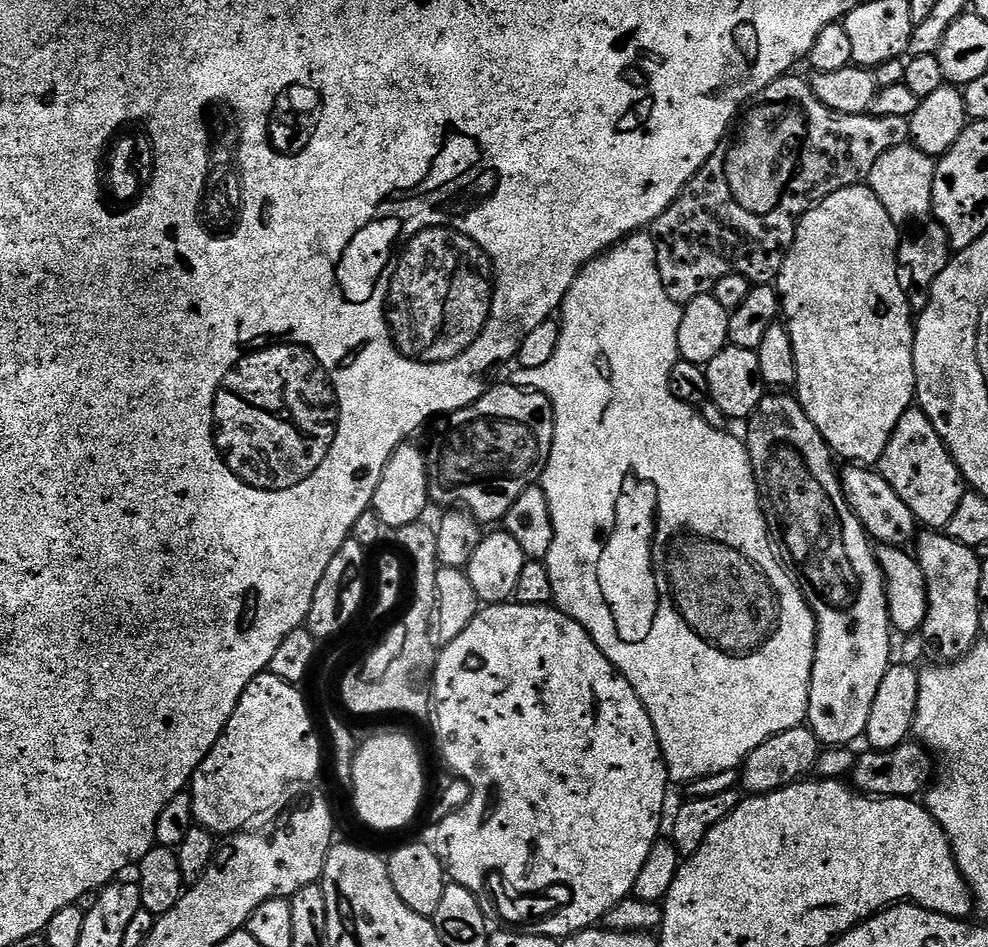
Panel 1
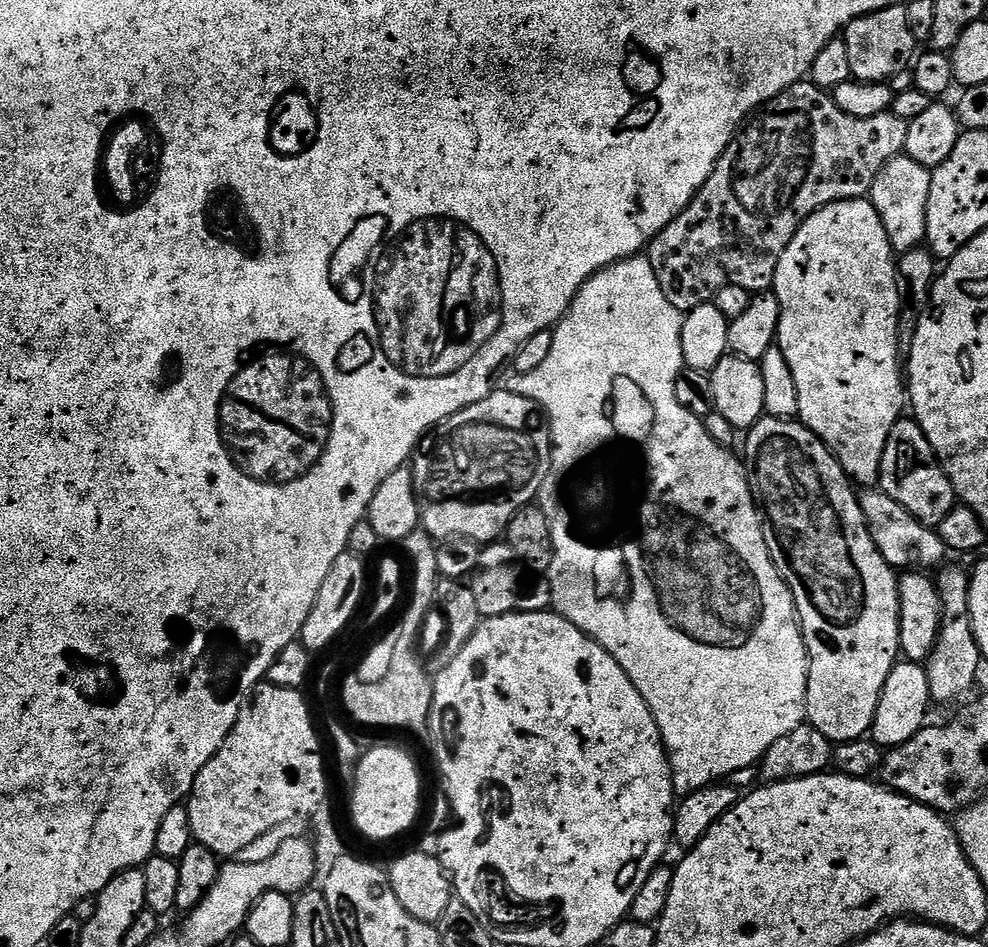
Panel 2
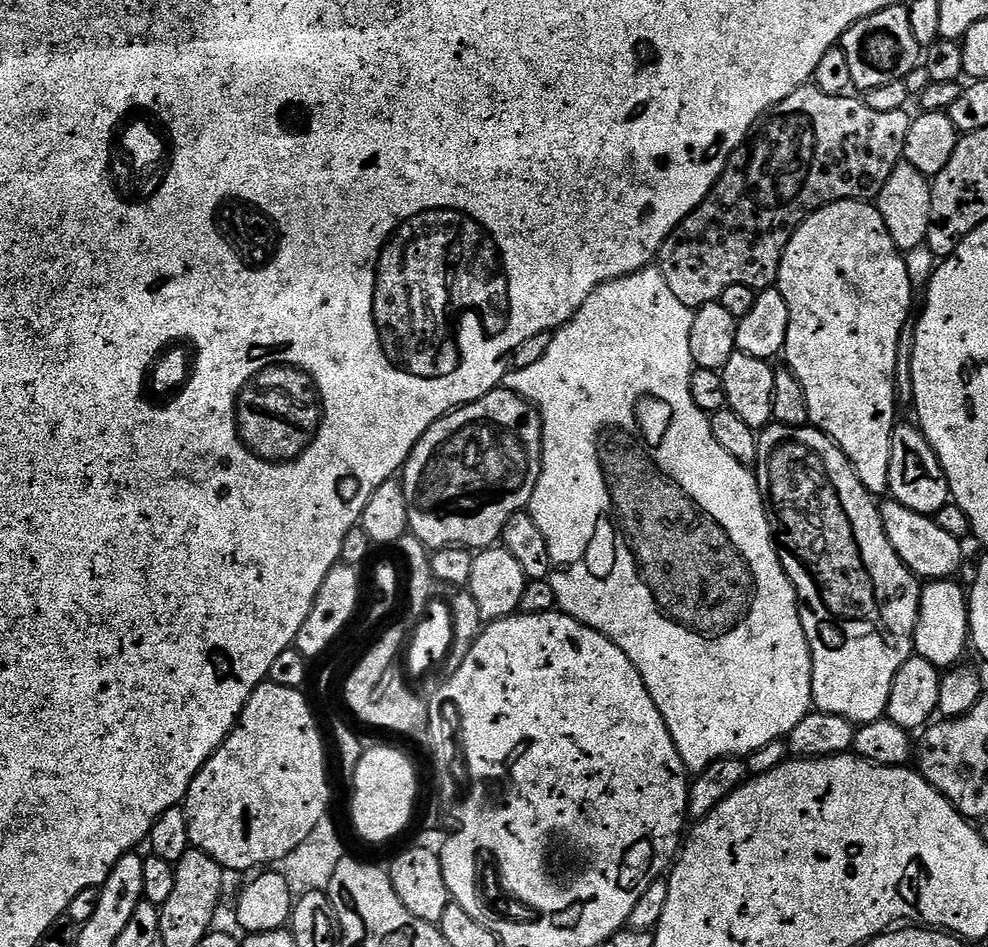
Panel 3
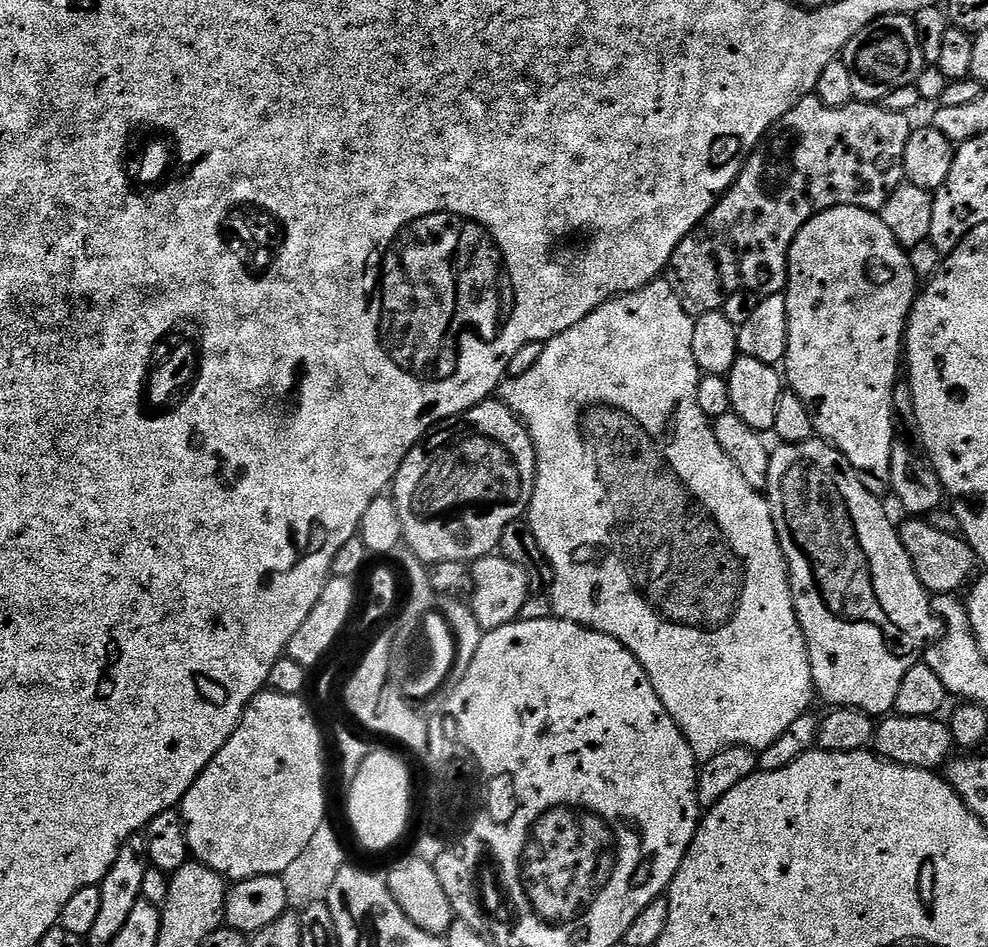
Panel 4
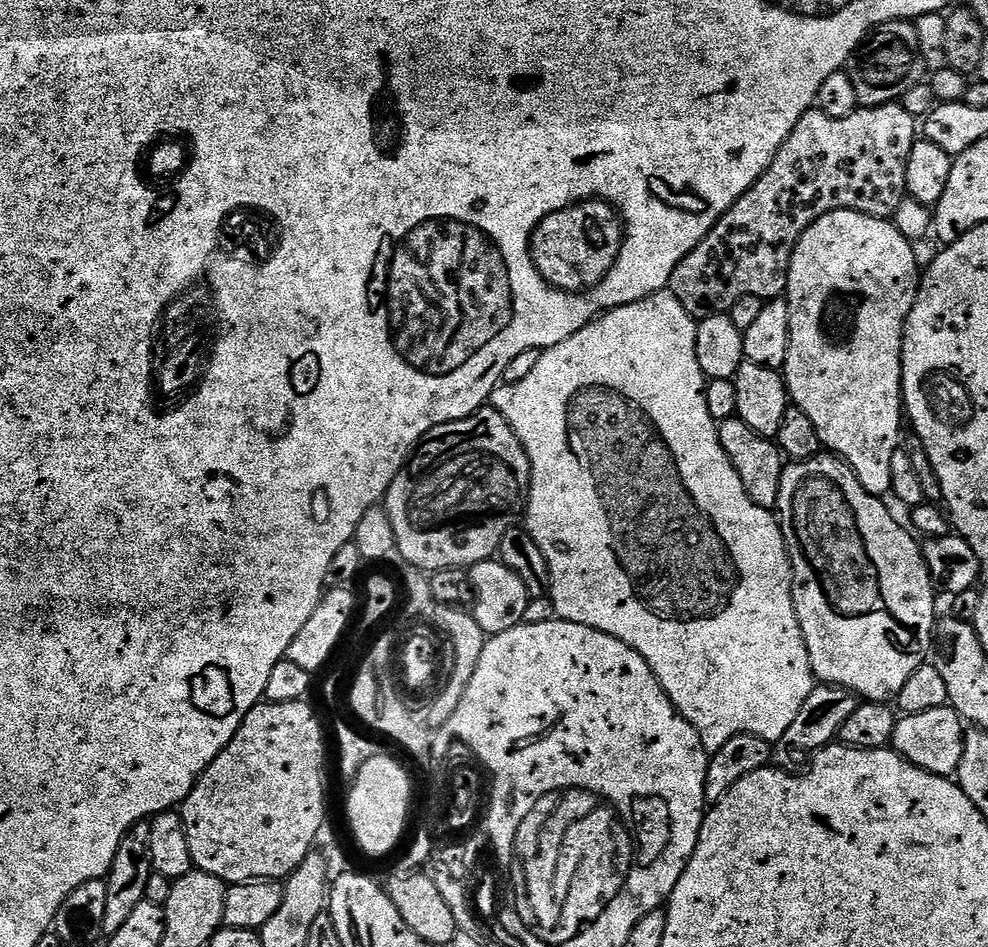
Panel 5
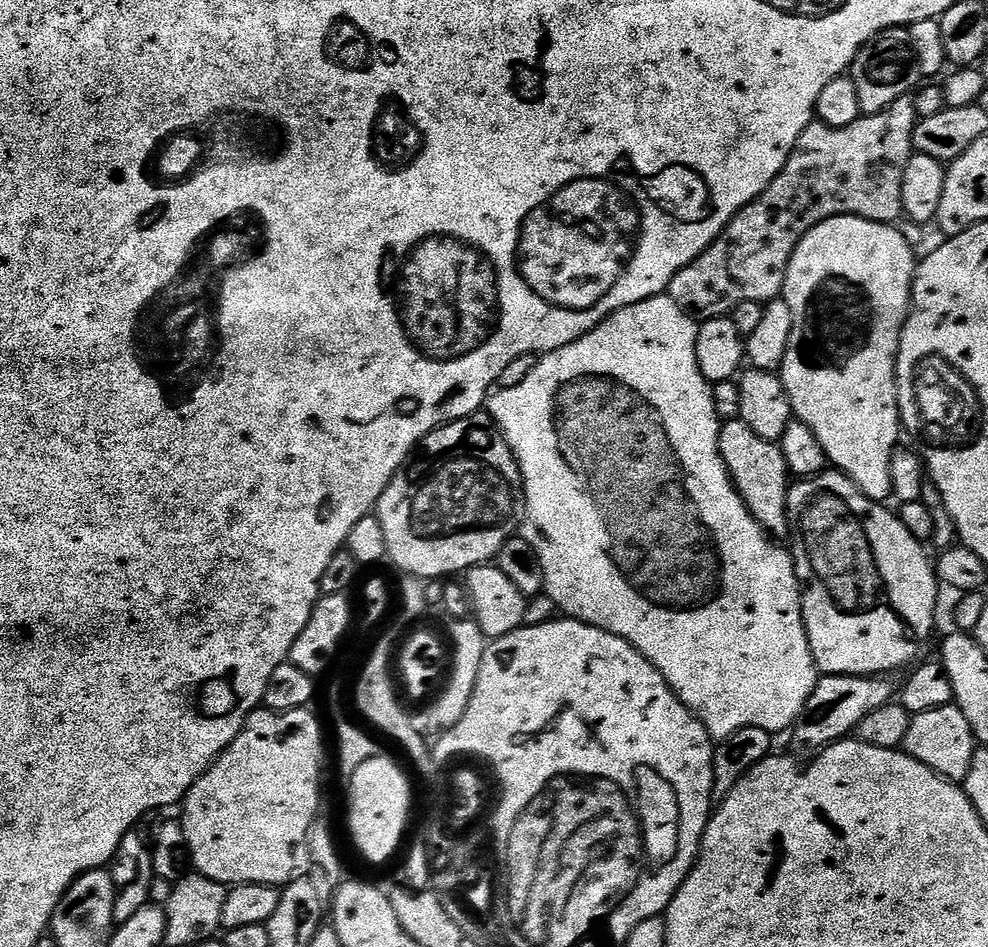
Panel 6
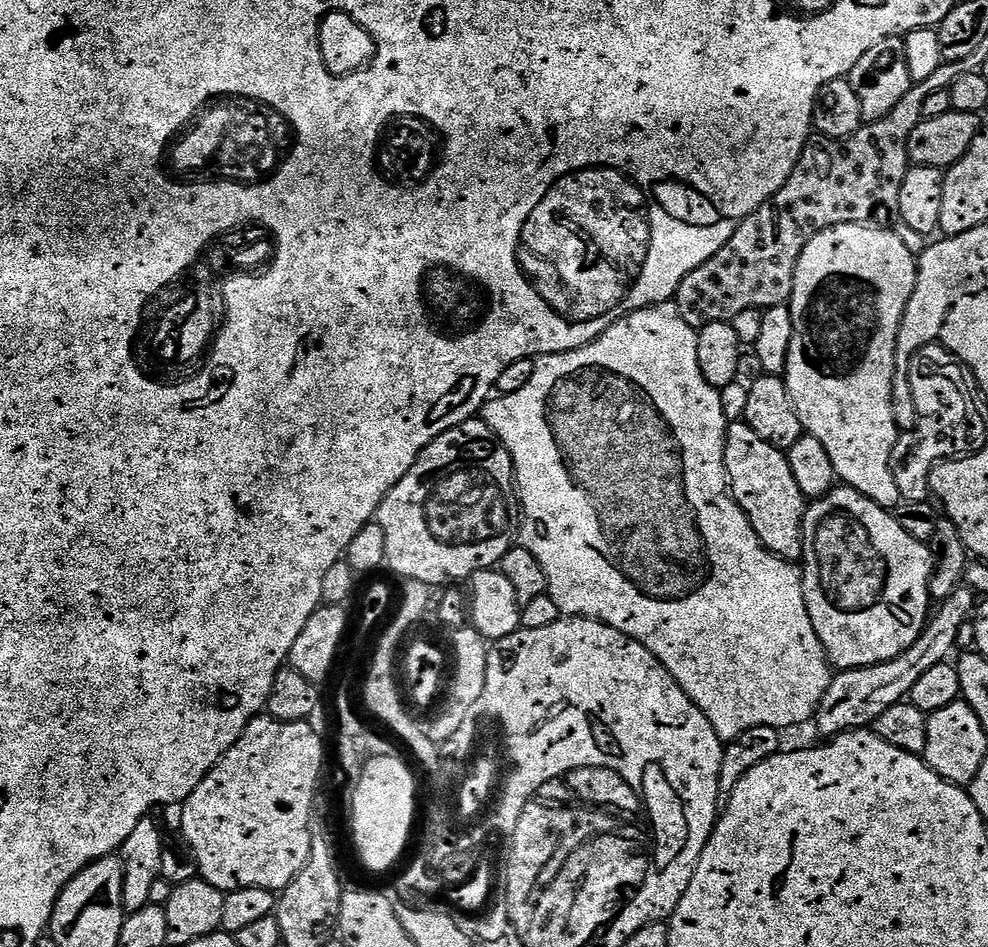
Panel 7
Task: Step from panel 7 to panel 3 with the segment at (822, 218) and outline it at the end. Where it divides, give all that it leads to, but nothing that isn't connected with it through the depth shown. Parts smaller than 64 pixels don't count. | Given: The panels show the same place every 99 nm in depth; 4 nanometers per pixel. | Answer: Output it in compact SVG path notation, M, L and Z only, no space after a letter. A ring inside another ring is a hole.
M805 86L794 90L790 98L778 102L771 112L763 117L758 130L749 135L747 141L737 148L724 168L724 173L718 178L716 185L710 190L710 194L695 208L686 219L666 238L666 242L660 248L658 267L660 276L666 278L668 292L674 294L678 302L682 302L684 308L693 310L704 304L714 304L719 301L729 286L750 286L757 290L771 288L778 278L778 270L782 262L782 254L786 246L801 224L819 208L827 208L830 204L837 204L843 200L859 200L872 202L880 195L886 186L887 179L893 174L895 168L904 160L904 147L906 146L906 134L910 134L910 126L913 122L911 115L907 116L904 108L898 110L870 110L870 106L863 99L855 100L852 94L831 96L814 86Z

